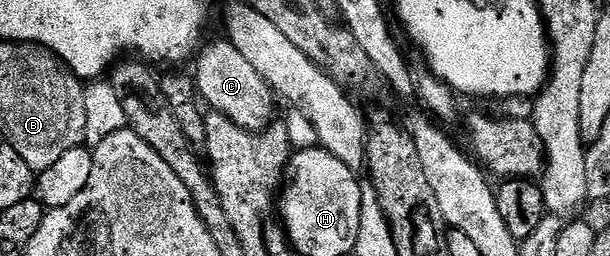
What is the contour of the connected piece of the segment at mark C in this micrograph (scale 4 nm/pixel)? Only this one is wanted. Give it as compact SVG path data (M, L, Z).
M220 36L216 42L208 41L205 49L194 59L193 81L198 97L211 105L210 109L224 114L233 124L252 132L262 132L276 121L275 102L277 95L271 85L237 52L237 48L226 37Z

